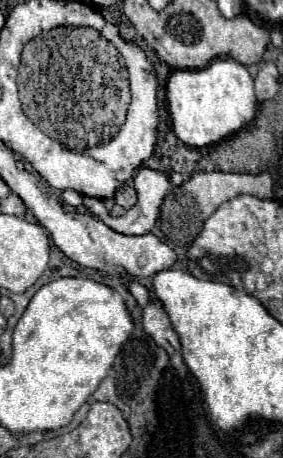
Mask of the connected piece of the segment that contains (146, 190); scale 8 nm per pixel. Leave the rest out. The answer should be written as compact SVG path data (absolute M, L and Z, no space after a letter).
M151 168L137 170L133 178L133 186L139 194L137 204L127 210L123 216L112 217L104 206L104 201L98 198L84 196L84 206L98 218L101 218L109 228L119 234L147 234L153 230L155 220L159 218L159 206L171 186L169 178Z

